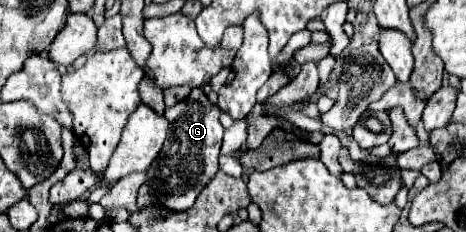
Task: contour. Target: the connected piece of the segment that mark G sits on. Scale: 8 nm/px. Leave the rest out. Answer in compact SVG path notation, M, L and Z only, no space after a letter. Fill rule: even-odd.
M194 88L186 100L166 108L164 118L170 122L168 140L164 142L158 160L154 160L150 170L146 170L146 182L138 190L138 208L164 206L172 212L184 212L194 206L198 194L218 172L218 156L224 134L218 120L220 108L214 106L200 88Z

